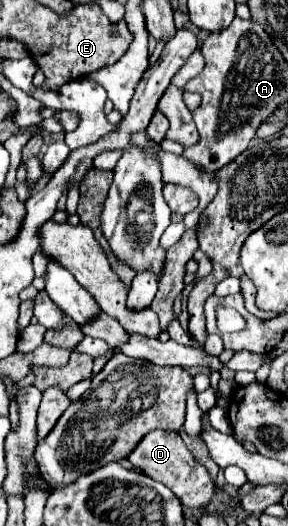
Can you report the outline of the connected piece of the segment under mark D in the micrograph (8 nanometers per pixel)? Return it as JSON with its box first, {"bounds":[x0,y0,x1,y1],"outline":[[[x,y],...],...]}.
{"bounds":[128,431,216,509],"outline":[[[164,431],[148,433],[148,437],[144,437],[144,441],[140,441],[140,445],[130,453],[128,461],[136,469],[140,469],[144,475],[152,477],[154,481],[164,483],[186,507],[204,509],[216,495],[214,481],[210,479],[206,467],[202,467],[192,457],[192,453],[188,451],[188,447],[184,445],[184,441],[180,439],[178,433],[164,433]]]}

